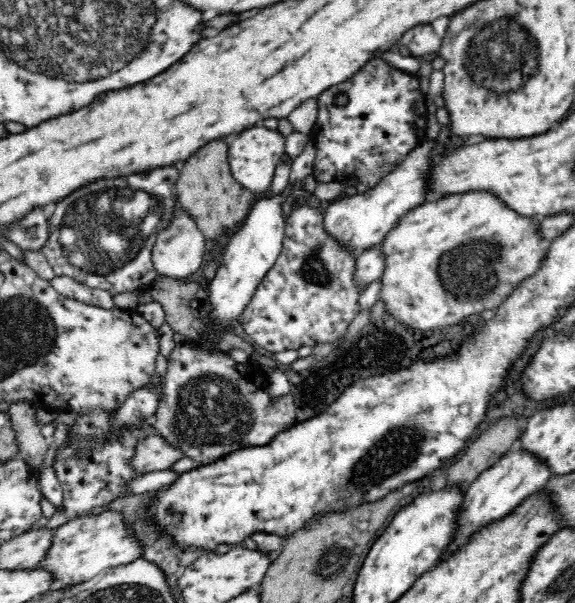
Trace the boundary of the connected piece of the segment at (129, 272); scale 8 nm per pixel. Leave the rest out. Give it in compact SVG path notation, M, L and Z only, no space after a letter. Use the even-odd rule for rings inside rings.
M157 166L157 168L145 170L145 172L119 176L119 178L115 178L115 187L109 186L109 180L95 180L89 186L83 186L73 194L61 198L55 204L55 210L49 219L49 240L45 242L45 246L41 250L50 266L54 268L54 273L57 276L71 277L89 288L105 290L113 296L117 296L121 292L129 292L129 290L146 291L159 274L155 269L147 270L147 260L145 258L139 260L137 254L142 242L152 231L162 231L175 218L175 204L178 201L173 184L177 182L177 174L179 174L179 170L175 166ZM122 188L133 188L133 192L129 194L131 200L124 196L125 192Z

